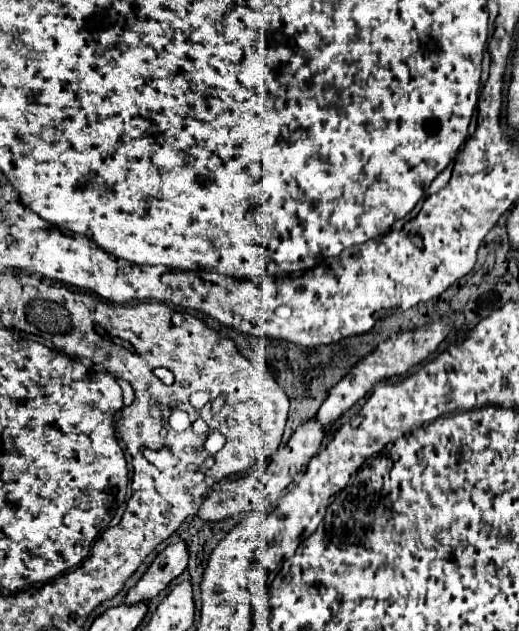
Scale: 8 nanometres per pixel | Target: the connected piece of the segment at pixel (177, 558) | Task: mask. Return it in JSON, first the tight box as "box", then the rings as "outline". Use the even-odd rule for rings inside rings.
{"box":[125,541,189,603],"outline":[[[179,541],[173,545],[167,545],[151,563],[151,567],[145,571],[145,575],[129,589],[125,603],[137,603],[147,601],[155,597],[159,591],[163,591],[177,575],[181,575],[187,567],[189,551],[187,543]]]}

